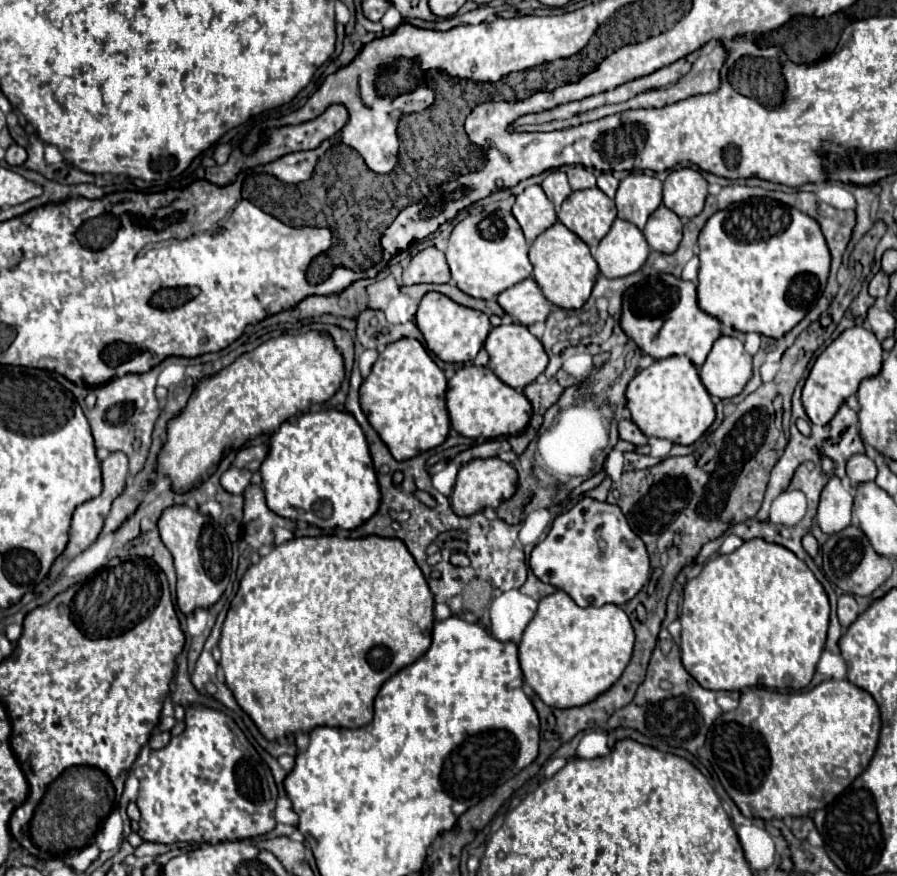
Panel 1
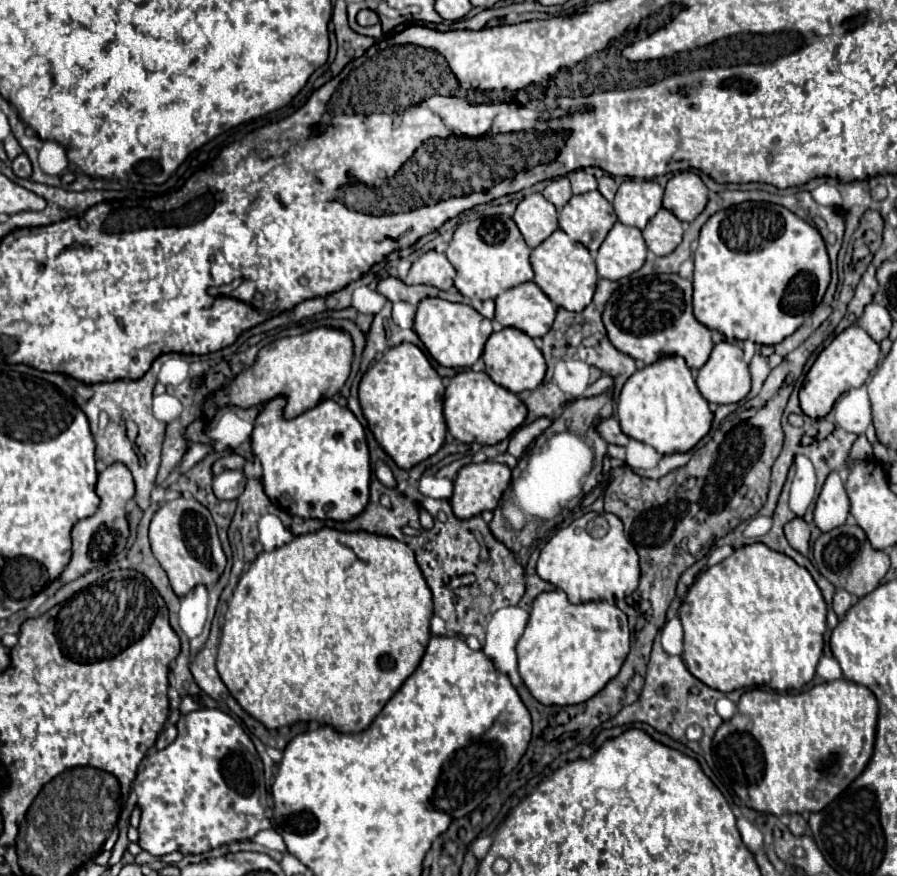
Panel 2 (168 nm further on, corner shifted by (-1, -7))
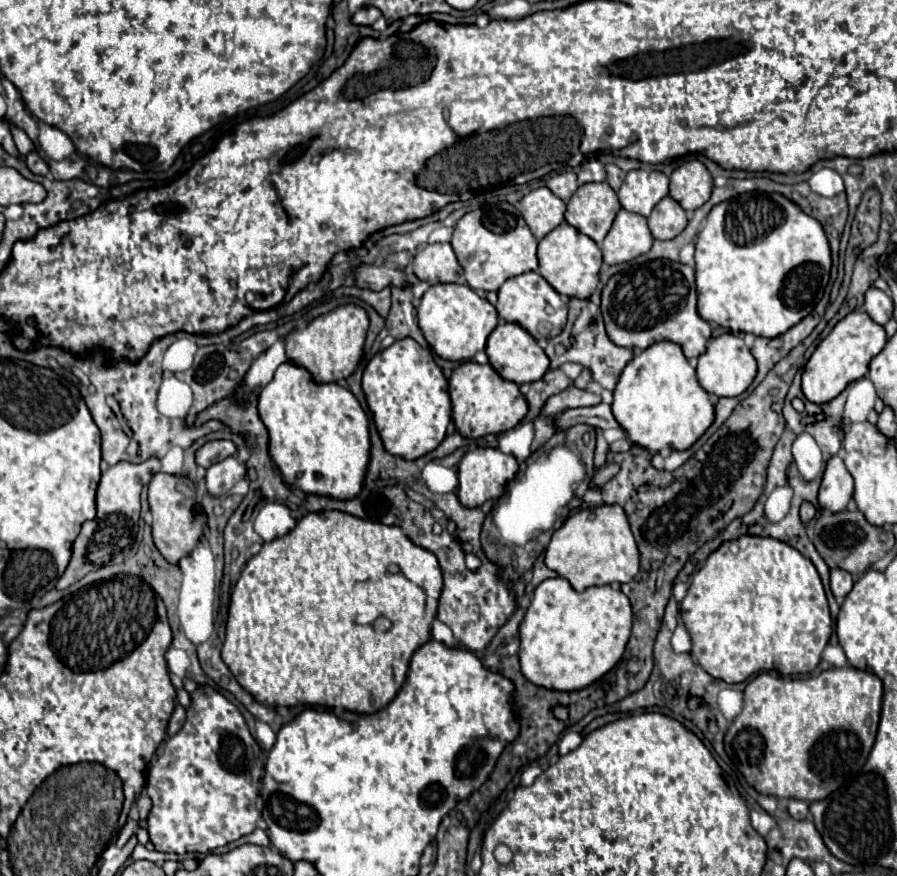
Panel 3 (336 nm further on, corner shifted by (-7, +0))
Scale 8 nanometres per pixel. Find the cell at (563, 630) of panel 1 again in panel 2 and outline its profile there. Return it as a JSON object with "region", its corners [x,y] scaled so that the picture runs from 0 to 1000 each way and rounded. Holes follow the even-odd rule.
{"region":[[[624,672],[602,677],[591,695],[591,707],[577,732],[577,766],[593,791],[606,805],[642,805],[662,796],[689,771],[702,741],[698,702],[678,686],[635,688]]]}

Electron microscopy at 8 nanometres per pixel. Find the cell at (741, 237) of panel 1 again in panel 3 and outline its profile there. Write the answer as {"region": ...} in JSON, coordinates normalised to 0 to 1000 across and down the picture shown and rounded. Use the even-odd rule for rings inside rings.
{"region":[[[832,219],[816,228],[798,233],[776,276],[776,331],[778,358],[787,368],[814,374],[818,381],[838,379],[841,384],[865,386],[899,363],[916,342],[925,320],[925,279],[916,256],[896,244],[872,221]]]}

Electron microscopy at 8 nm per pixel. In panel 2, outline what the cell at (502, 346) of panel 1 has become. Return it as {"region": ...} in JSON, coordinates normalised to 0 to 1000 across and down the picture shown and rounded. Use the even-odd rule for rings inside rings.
{"region":[[[571,373],[546,382],[537,410],[542,414],[542,426],[548,430],[548,435],[575,451],[586,444],[598,444],[609,426],[609,412],[604,408],[604,401],[595,394],[595,389],[586,380]]]}

